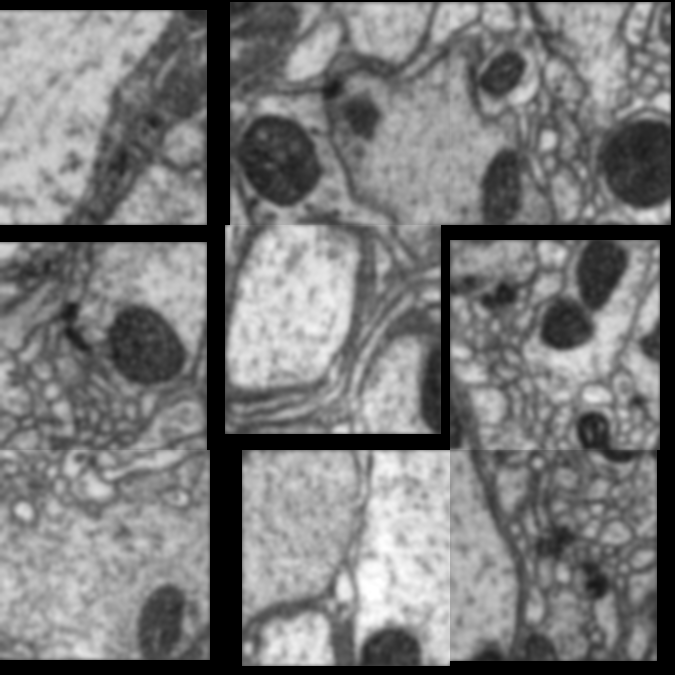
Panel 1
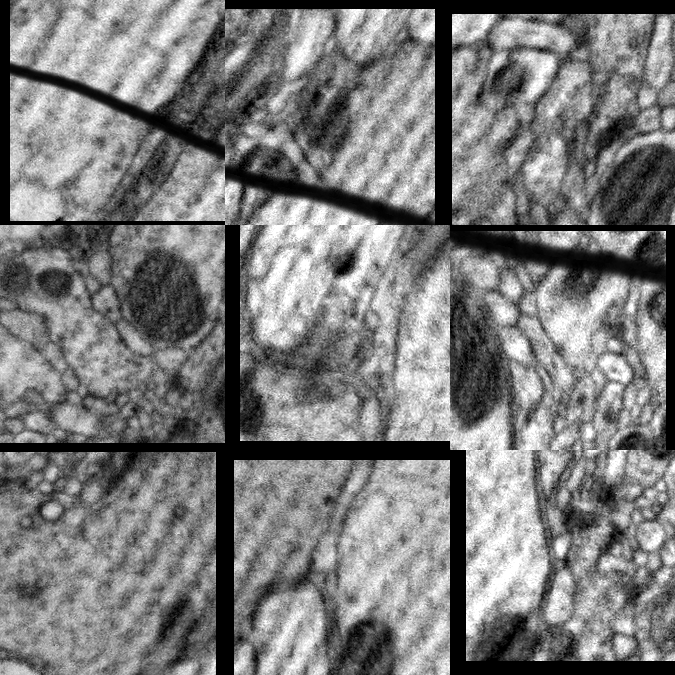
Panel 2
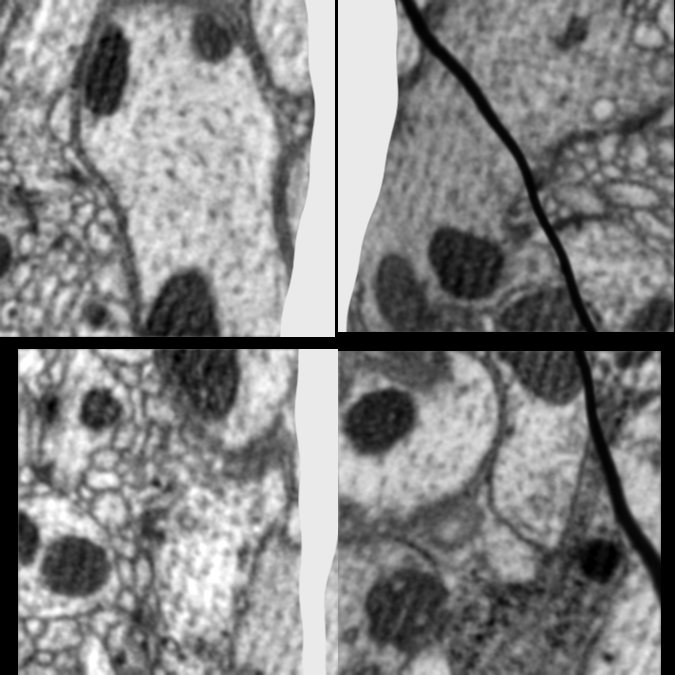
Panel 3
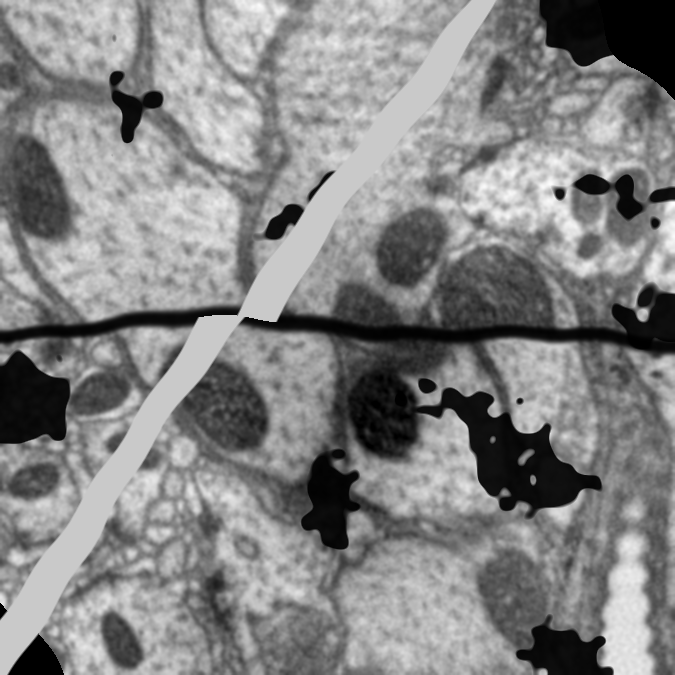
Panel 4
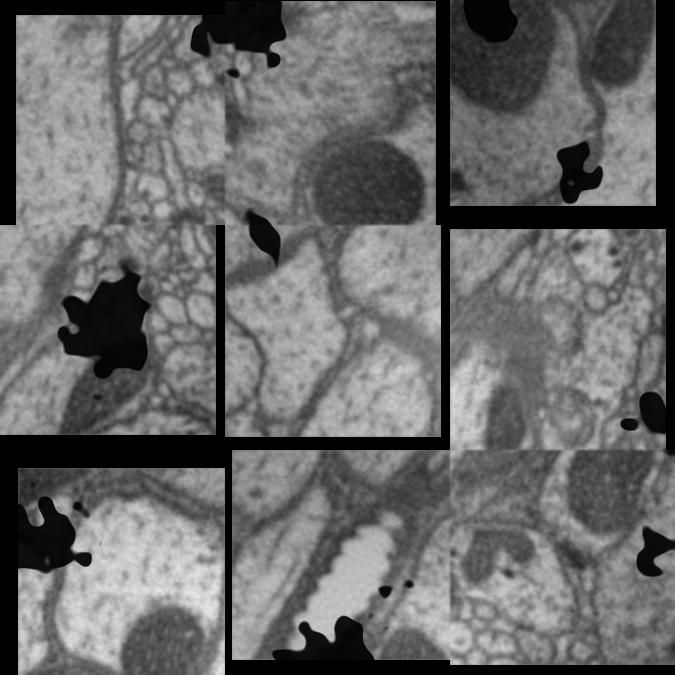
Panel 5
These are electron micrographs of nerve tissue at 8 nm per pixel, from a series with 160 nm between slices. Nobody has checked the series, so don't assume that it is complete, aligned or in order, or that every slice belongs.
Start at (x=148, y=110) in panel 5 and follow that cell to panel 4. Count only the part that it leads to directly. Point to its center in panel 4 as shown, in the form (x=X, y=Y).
(x=184, y=449)

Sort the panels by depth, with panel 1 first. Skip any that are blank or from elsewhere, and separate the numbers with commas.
1, 2, 3, 4, 5

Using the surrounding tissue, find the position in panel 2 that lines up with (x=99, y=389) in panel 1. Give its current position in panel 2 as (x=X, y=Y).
(x=125, y=365)

